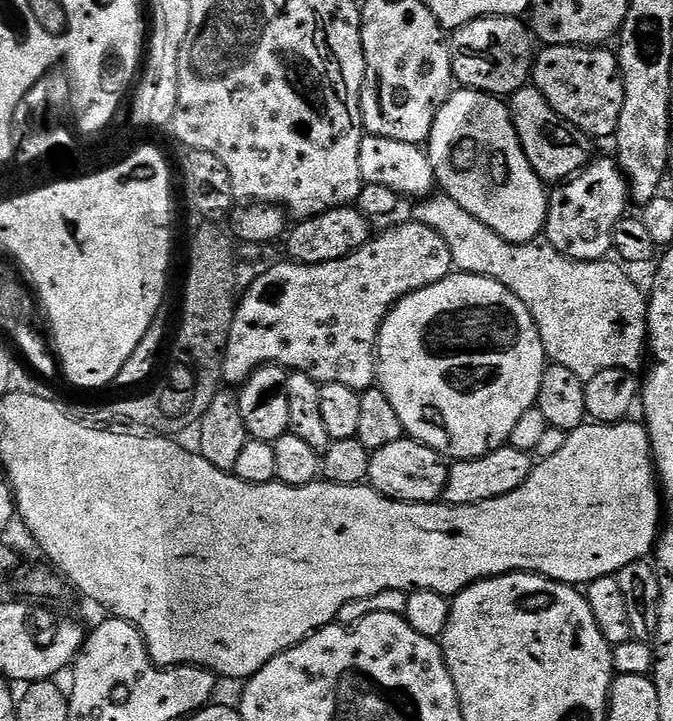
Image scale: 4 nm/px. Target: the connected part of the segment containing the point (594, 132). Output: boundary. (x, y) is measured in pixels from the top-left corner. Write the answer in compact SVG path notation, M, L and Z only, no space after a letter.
M553 44L535 57L531 83L566 122L585 132L589 138L615 137L618 118L622 114L624 83L620 77L620 61L615 51L604 46Z

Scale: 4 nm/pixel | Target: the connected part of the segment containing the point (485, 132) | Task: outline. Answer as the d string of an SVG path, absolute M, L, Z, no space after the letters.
M457 87L436 116L432 133L426 141L426 151L434 166L437 185L454 198L462 210L470 210L474 218L490 226L490 230L511 244L531 244L539 237L536 236L539 232L541 235L545 231L550 192L545 181L530 166L512 121L512 109L501 97L479 92L476 88Z

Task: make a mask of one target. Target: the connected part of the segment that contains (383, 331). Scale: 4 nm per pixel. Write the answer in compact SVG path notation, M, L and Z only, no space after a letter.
M453 271L452 275L442 278L442 282L434 282L422 290L403 296L388 312L384 325L380 327L380 341L376 343L378 386L386 394L386 398L390 398L390 404L397 411L405 433L413 440L429 444L441 456L452 462L482 458L494 450L505 447L511 441L514 426L522 419L522 414L526 414L526 410L536 407L536 399L542 386L542 374L545 367L546 357L542 338L538 334L538 326L534 322L530 310L526 310L524 303L498 281L469 272Z

